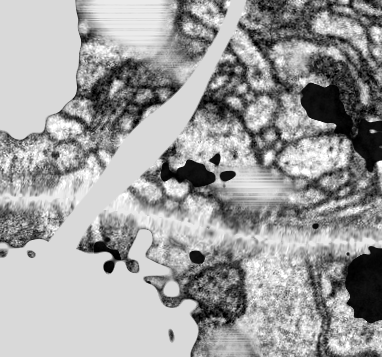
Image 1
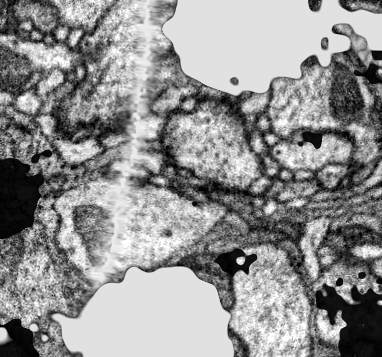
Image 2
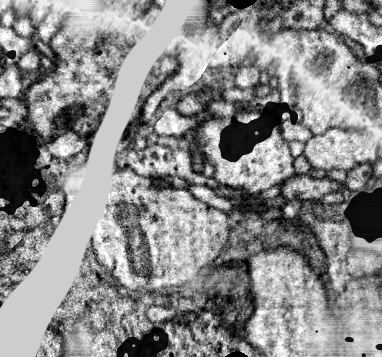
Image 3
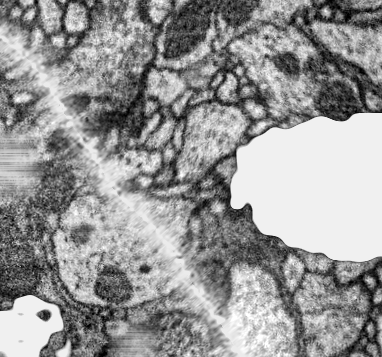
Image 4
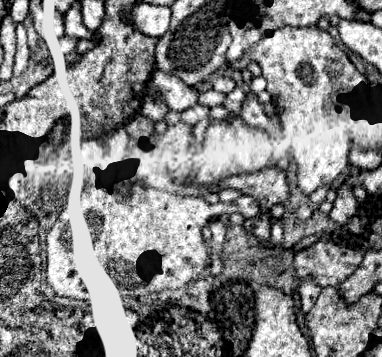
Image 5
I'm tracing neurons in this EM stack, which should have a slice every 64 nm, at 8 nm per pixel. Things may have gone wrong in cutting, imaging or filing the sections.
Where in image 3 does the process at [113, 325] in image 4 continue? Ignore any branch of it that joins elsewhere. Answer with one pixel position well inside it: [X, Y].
[158, 315]

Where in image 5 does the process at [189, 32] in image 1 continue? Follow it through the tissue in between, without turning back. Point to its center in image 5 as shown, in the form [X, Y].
[154, 21]

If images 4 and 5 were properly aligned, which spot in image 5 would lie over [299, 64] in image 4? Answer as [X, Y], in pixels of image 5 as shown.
[318, 67]

